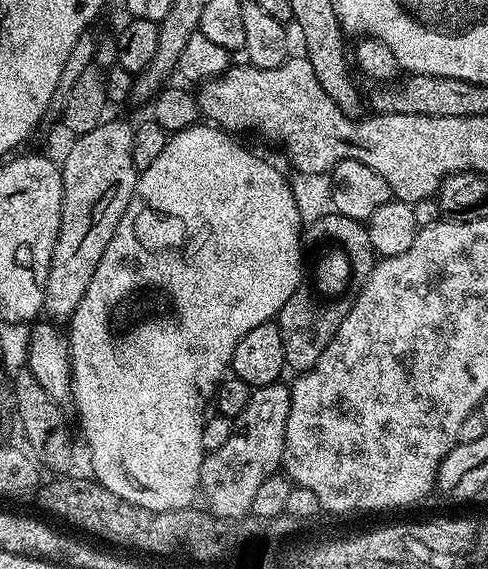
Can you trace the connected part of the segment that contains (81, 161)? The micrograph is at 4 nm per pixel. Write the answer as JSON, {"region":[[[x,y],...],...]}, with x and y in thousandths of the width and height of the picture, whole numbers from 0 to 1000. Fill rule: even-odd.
{"region":[[[209,211],[184,232],[145,244],[143,267],[127,285],[127,387],[119,422],[107,438],[102,478],[94,492],[88,550],[109,568],[137,568],[152,555],[250,373],[279,336],[283,301],[270,279],[273,216]]]}

